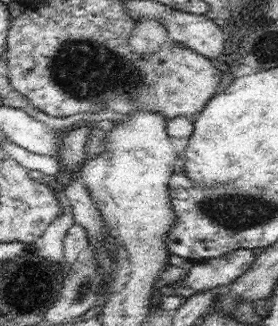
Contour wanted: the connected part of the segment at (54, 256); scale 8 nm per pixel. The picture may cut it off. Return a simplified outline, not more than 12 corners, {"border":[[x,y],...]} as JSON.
{"border":[[54,190],[63,212],[33,242],[41,257],[65,262],[64,239],[74,224],[64,190]]}

